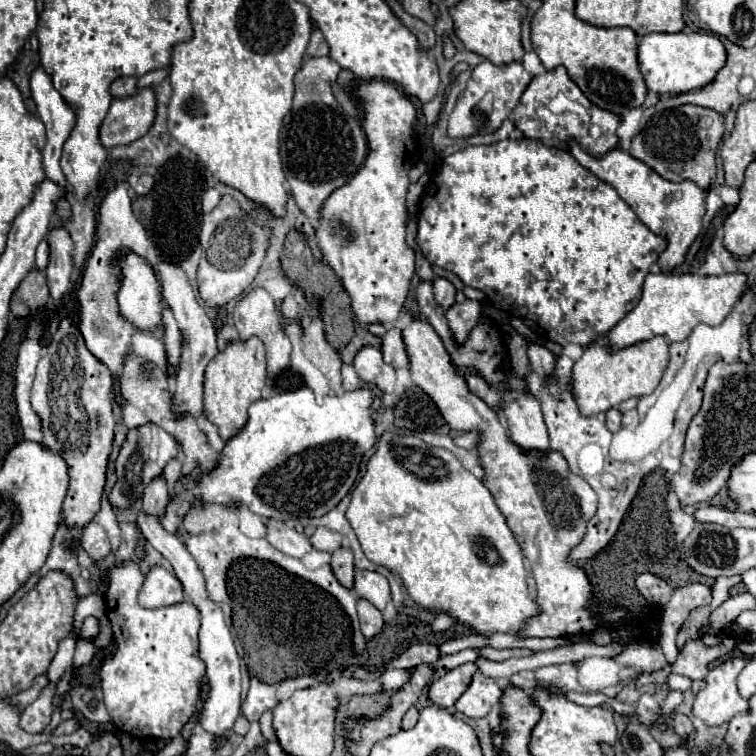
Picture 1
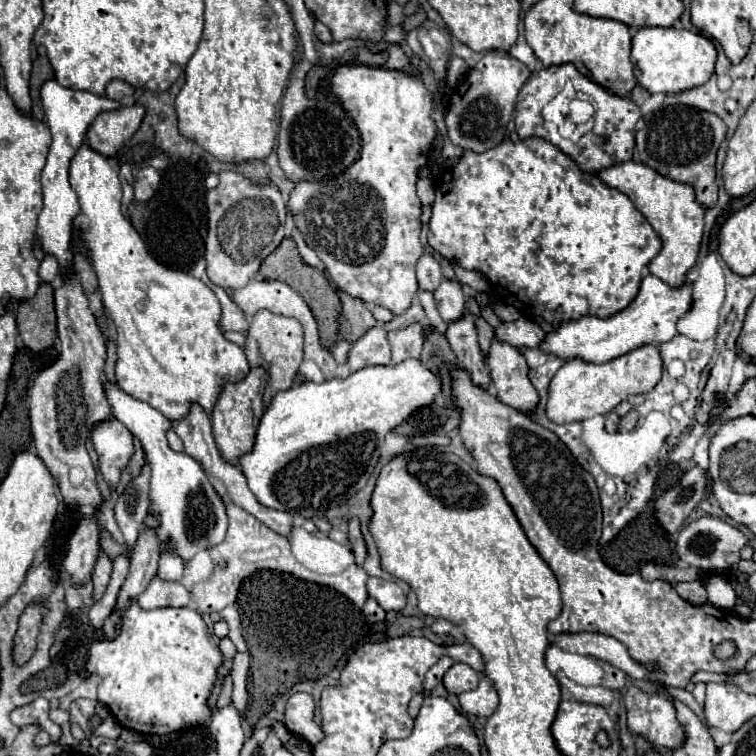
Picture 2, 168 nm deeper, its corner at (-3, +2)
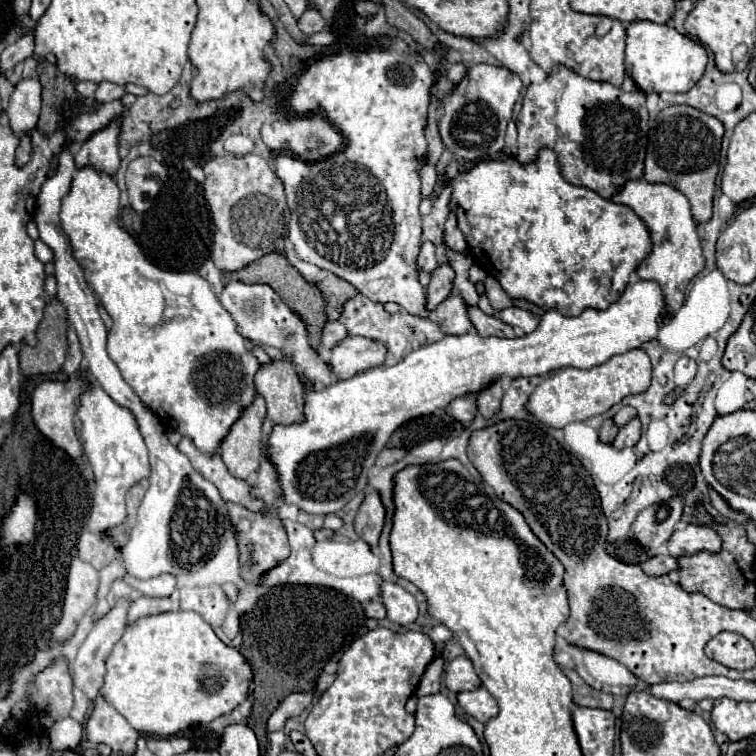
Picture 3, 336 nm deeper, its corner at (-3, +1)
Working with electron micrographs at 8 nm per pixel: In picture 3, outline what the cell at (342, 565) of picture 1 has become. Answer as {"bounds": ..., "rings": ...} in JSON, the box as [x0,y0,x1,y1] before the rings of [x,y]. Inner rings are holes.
{"bounds":[353,492,385,548],"rings":[[[371,492],[359,506],[353,526],[359,538],[365,540],[371,548],[375,548],[383,528],[383,520],[385,520],[385,508],[381,504],[381,498],[377,492]]]}

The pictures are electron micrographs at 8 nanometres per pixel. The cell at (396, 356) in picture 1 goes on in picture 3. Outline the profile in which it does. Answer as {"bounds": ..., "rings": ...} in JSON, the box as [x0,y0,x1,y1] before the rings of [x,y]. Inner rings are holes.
{"bounds":[339,294,445,362],"rings":[[[357,294],[349,302],[345,302],[339,322],[347,328],[347,332],[351,336],[365,336],[365,338],[373,338],[373,340],[383,342],[389,348],[387,360],[395,360],[395,362],[399,362],[407,352],[427,346],[427,344],[433,344],[445,336],[441,332],[441,328],[435,322],[431,322],[429,318],[421,318],[421,316],[413,316],[413,314],[405,314],[405,312],[403,314],[387,314],[383,310],[383,304],[371,302],[363,294]]]}

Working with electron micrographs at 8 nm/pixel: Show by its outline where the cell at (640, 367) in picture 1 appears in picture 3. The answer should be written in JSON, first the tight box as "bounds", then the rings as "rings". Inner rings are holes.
{"bounds":[527,348,651,428],"rings":[[[643,348],[629,350],[625,354],[609,358],[605,364],[599,364],[591,370],[579,368],[561,368],[549,378],[545,378],[527,402],[527,410],[551,428],[565,428],[571,422],[587,420],[591,416],[607,412],[613,404],[619,404],[625,396],[641,394],[651,384],[651,360]]]}

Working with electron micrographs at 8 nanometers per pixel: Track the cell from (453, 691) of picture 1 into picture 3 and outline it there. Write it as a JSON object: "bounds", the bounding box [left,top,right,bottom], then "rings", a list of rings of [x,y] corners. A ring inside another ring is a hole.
{"bounds":[445,656,481,692],"rings":[[[457,656],[449,662],[445,670],[445,686],[451,692],[463,692],[463,690],[477,690],[481,686],[481,680],[477,678],[473,664],[465,656]]]}

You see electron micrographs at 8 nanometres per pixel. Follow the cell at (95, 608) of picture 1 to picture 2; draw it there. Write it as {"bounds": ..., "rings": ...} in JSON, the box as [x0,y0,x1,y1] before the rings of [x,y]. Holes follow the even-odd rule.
{"bounds":[11,697,61,743],"rings":[[[39,697],[35,699],[33,703],[27,703],[23,707],[17,707],[11,711],[11,721],[17,725],[17,727],[23,727],[23,725],[31,725],[31,723],[37,723],[41,725],[49,735],[51,735],[51,741],[57,743],[61,739],[61,727],[55,725],[53,721],[49,721],[49,701]]]}

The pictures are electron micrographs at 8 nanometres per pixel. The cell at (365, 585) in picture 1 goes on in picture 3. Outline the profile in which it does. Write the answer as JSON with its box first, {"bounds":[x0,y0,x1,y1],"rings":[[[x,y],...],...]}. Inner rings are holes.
{"bounds":[381,582,417,626],"rings":[[[393,582],[381,584],[381,600],[387,608],[387,618],[401,626],[415,622],[417,618],[417,602],[415,598]]]}

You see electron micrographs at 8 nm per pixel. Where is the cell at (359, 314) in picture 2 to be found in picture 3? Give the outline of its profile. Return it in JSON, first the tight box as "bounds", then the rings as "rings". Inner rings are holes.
{"bounds":[317,274,357,320],"rings":[[[329,274],[327,278],[323,278],[317,286],[327,300],[327,318],[329,320],[339,320],[339,316],[343,312],[343,304],[357,294],[357,290],[349,282],[337,278],[335,274]]]}

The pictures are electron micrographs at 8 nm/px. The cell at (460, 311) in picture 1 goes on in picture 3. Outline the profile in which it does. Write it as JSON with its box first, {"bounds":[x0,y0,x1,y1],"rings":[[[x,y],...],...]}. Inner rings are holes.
{"bounds":[477,380,503,418],"rings":[[[495,380],[483,392],[477,394],[477,408],[485,418],[491,418],[499,410],[499,402],[503,396],[503,382]]]}

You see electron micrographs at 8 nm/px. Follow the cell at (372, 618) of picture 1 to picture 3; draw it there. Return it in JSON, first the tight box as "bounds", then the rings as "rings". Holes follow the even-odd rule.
{"bounds":[365,600,385,620],"rings":[[[369,600],[365,604],[365,616],[367,618],[377,618],[377,620],[385,618],[385,606],[383,606],[383,602],[381,600]]]}

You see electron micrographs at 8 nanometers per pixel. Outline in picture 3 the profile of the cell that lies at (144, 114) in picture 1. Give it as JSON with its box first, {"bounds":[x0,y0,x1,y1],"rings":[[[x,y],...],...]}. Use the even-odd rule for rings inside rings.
{"bounds":[75,120,121,174],"rings":[[[113,120],[109,126],[97,130],[95,134],[91,134],[79,148],[77,148],[77,154],[75,154],[75,162],[79,168],[83,166],[93,166],[97,170],[103,170],[107,174],[115,174],[117,168],[119,168],[119,154],[117,154],[117,148],[119,148],[119,132],[121,132],[121,126],[119,126],[119,120]]]}

